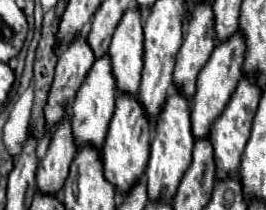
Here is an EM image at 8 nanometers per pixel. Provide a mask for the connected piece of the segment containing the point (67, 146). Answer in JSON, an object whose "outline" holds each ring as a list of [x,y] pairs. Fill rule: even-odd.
{"outline":[[[66,116],[50,136],[48,152],[36,174],[38,190],[46,190],[46,194],[54,194],[54,190],[62,190],[74,156],[76,156],[76,146],[70,130],[70,120]]]}

